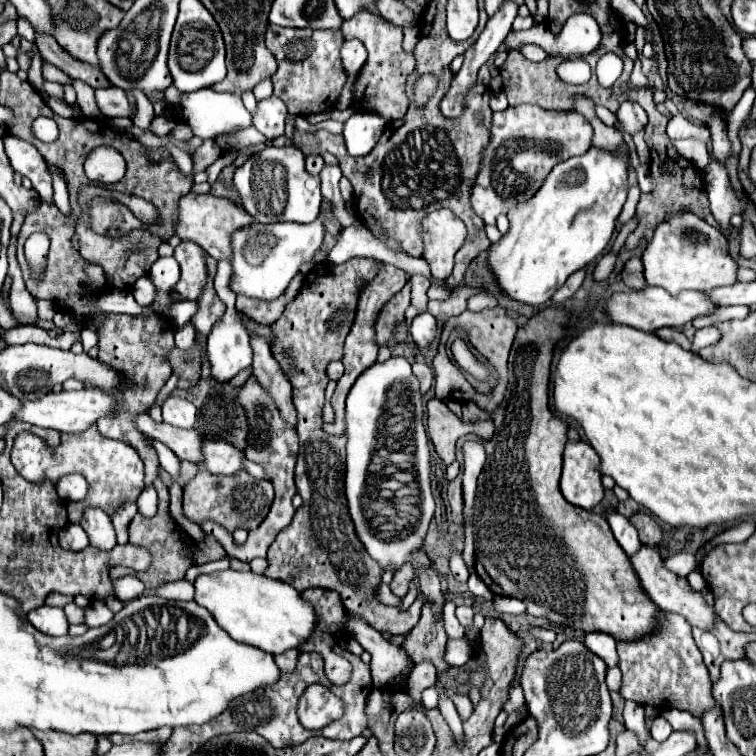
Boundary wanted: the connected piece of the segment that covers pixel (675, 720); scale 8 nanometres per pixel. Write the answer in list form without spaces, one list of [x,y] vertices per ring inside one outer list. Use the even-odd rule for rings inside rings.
[[[668,708],[662,712],[674,731],[691,730],[695,733],[698,746],[707,746],[704,729],[699,718],[689,712]]]

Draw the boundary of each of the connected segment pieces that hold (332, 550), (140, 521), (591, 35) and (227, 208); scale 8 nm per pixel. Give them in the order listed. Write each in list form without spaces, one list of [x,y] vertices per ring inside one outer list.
[[[352,258],[344,264],[316,264],[304,280],[296,298],[284,308],[284,314],[270,326],[274,332],[272,356],[292,384],[294,406],[298,410],[300,454],[296,464],[296,488],[304,504],[296,510],[292,522],[276,536],[268,550],[266,576],[292,584],[298,592],[306,588],[336,590],[350,614],[364,618],[378,632],[406,634],[420,620],[422,600],[416,600],[410,610],[384,606],[376,592],[382,582],[382,570],[358,540],[348,516],[344,496],[346,470],[346,436],[330,436],[322,430],[324,390],[330,382],[326,366],[342,358],[344,340],[356,316],[356,302],[364,282],[358,276],[376,274],[382,262],[372,258]]]
[[[156,478],[154,482],[154,488],[158,492],[158,514],[154,518],[144,518],[140,514],[134,516],[134,520],[130,522],[128,526],[129,542],[136,543],[136,546],[142,546],[146,550],[150,550],[152,554],[152,566],[144,572],[134,572],[132,568],[112,568],[110,570],[110,578],[122,578],[126,574],[136,574],[136,576],[144,582],[144,586],[148,590],[154,590],[158,588],[162,582],[176,582],[176,580],[182,580],[186,570],[192,566],[192,564],[206,564],[206,562],[222,560],[226,556],[224,548],[216,542],[214,536],[208,536],[206,538],[206,544],[188,544],[176,530],[174,530],[174,522],[170,518],[170,512],[168,512],[168,490],[166,486],[162,484],[160,478]]]
[[[574,14],[564,24],[562,32],[554,36],[544,24],[534,24],[528,30],[512,30],[504,44],[510,50],[518,50],[524,44],[538,44],[548,54],[560,54],[564,58],[576,58],[592,52],[600,44],[602,34],[596,20],[588,14]]]
[[[186,194],[178,204],[178,226],[176,234],[182,240],[196,242],[204,252],[208,252],[216,260],[232,260],[232,234],[240,228],[248,228],[254,218],[242,208],[236,206],[228,198],[218,198],[214,194]]]

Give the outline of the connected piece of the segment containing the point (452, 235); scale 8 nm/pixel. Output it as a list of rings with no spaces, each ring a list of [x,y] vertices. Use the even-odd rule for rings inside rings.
[[[440,208],[440,210],[436,210],[436,212],[432,212],[424,218],[424,222],[422,222],[422,240],[424,240],[424,246],[426,246],[424,260],[430,264],[432,278],[440,280],[440,282],[446,280],[452,274],[452,268],[454,268],[454,254],[460,250],[460,246],[466,240],[464,222],[460,222],[460,218],[456,218],[450,210]]]

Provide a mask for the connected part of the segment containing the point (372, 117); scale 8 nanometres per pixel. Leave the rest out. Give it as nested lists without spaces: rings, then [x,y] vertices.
[[[354,114],[344,124],[344,140],[350,156],[368,154],[384,132],[384,120],[378,114]]]

